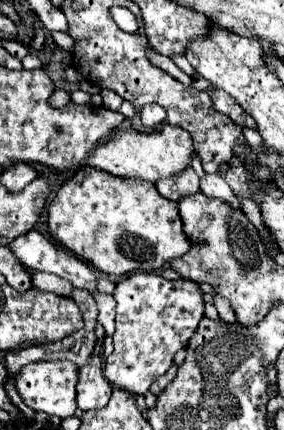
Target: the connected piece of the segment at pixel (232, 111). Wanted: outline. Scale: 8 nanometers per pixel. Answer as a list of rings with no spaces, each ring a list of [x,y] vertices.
[[[215,90],[215,92],[211,94],[211,100],[213,100],[213,104],[215,104],[215,108],[217,108],[219,112],[227,114],[227,116],[229,116],[231,120],[235,120],[235,124],[239,124],[241,128],[251,128],[251,130],[257,128],[255,120],[253,120],[251,116],[247,116],[247,114],[243,112],[243,108],[239,108],[239,104],[237,104],[231,96],[227,96],[223,90]]]

